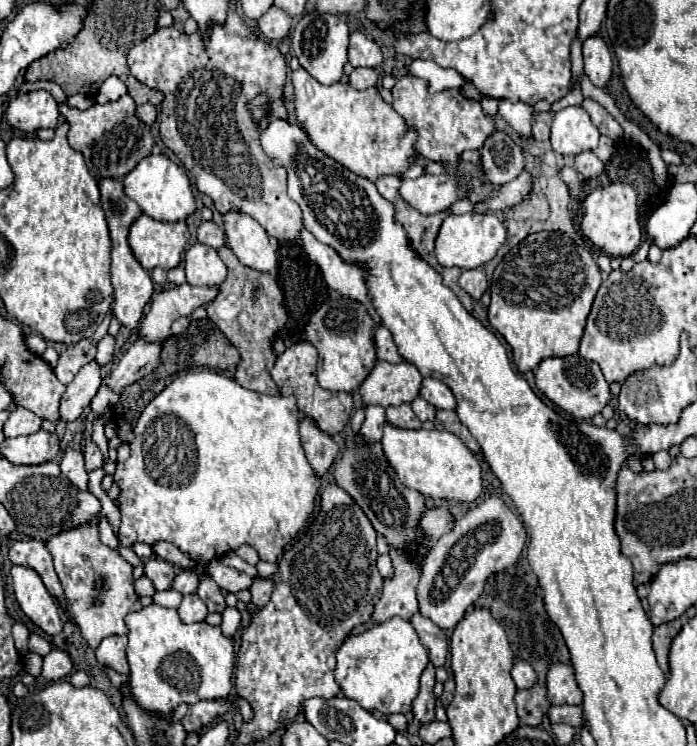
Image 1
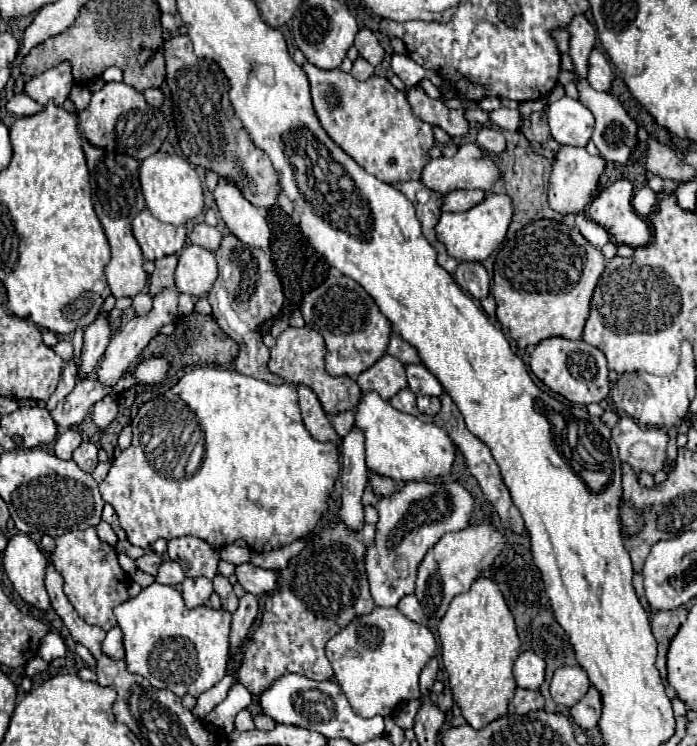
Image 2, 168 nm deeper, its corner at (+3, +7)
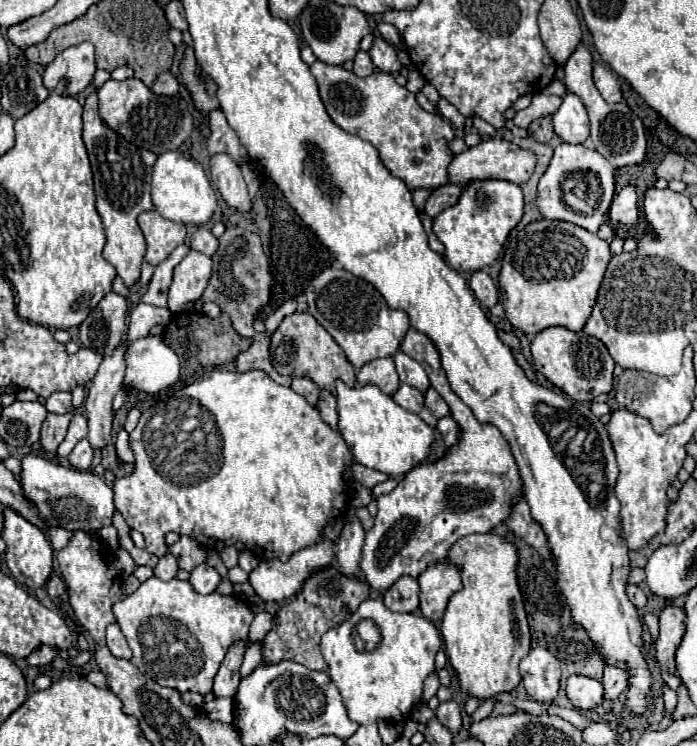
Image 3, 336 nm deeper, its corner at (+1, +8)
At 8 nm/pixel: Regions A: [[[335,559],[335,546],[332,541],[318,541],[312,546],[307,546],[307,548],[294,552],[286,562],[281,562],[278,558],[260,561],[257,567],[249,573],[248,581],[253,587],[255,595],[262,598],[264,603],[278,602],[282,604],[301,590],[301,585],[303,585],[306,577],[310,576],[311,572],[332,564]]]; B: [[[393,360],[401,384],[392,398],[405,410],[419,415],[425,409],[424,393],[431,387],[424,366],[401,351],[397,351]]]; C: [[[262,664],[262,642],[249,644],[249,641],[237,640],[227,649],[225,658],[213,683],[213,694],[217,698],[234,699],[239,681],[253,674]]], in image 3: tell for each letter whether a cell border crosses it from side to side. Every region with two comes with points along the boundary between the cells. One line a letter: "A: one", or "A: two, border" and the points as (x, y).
A: one
B: two, border (401, 384), (403, 382), (412, 385), (423, 393)
C: two, border (249, 644), (244, 651), (239, 667), (240, 678)

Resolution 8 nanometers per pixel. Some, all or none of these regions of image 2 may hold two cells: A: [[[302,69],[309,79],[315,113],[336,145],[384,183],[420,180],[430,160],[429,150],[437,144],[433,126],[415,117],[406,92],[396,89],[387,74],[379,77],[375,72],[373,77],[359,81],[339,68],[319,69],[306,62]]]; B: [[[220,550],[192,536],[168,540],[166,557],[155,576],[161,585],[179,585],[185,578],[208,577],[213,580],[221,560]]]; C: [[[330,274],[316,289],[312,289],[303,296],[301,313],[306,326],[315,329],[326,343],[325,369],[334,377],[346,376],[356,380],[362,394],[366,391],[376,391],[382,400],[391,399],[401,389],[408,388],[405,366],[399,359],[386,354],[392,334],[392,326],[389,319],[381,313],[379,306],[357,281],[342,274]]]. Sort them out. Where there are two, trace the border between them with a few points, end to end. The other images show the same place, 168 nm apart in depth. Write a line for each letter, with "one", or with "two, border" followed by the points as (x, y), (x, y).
A: one
B: two, border (166, 557), (174, 560), (181, 567), (186, 577)
C: two, border (385, 354), (364, 370), (357, 377), (357, 380)

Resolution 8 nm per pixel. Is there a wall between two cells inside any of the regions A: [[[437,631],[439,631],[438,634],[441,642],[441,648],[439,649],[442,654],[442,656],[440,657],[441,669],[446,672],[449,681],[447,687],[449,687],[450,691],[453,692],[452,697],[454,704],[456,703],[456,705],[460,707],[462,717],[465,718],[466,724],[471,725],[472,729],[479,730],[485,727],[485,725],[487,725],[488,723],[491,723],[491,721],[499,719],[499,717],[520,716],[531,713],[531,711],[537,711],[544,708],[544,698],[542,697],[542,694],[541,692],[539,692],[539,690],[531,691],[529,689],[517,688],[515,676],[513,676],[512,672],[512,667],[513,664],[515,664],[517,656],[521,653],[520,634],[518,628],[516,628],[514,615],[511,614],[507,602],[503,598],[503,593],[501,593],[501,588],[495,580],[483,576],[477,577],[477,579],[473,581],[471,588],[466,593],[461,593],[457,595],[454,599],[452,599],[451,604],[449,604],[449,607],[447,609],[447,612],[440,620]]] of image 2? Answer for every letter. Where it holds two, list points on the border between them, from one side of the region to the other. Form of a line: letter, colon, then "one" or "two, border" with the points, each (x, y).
A: two, border (518, 688), (508, 701), (508, 715)

